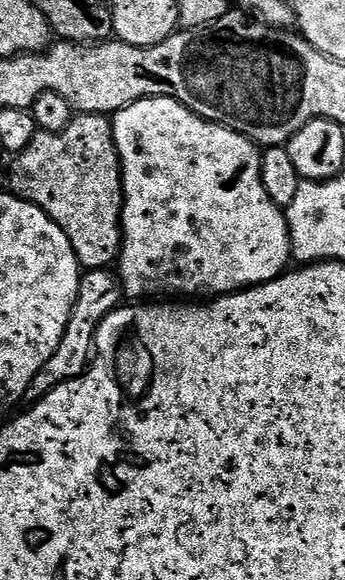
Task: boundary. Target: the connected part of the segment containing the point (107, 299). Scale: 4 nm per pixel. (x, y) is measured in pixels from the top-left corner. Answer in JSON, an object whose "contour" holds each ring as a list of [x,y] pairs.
{"contour":[[[111,269],[89,270],[81,277],[78,288],[78,300],[72,309],[72,319],[67,324],[63,333],[62,343],[54,356],[43,366],[42,371],[30,384],[30,388],[24,393],[23,403],[32,405],[40,401],[58,384],[68,382],[72,378],[83,374],[87,370],[94,350],[97,328],[101,320],[112,310],[117,309],[122,302],[122,287],[120,279]]]}

